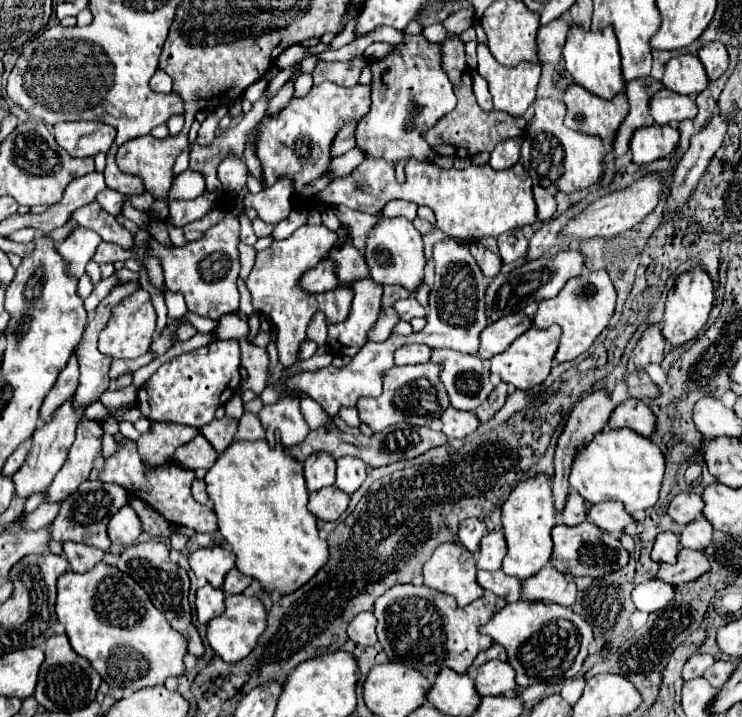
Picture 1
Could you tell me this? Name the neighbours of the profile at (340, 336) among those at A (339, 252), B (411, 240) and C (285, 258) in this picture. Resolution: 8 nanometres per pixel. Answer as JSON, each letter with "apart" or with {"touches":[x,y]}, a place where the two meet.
{"A":{"touches":[359,279]},"B":{"touches":[376,283]},"C":{"touches":[350,307]}}

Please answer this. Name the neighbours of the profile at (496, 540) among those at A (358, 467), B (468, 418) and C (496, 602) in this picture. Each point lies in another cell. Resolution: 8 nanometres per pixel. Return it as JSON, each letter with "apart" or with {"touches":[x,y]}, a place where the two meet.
{"A":"apart","B":"apart","C":"apart"}

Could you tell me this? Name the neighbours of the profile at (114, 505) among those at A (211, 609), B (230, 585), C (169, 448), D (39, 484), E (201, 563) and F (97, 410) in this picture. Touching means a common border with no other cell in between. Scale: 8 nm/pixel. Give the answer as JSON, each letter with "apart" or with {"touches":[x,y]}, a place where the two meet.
{"A":"apart","B":"apart","C":"apart","D":"apart","E":"apart","F":"apart"}

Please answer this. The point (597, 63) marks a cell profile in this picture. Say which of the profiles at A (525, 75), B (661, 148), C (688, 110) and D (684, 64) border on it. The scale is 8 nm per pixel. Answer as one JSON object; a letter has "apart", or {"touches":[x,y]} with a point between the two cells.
{"A":"apart","B":"apart","C":"apart","D":"apart"}

